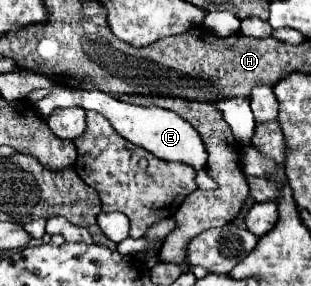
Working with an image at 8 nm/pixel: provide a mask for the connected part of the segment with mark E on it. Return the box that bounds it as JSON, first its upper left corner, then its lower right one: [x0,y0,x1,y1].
[33,88,207,170]

